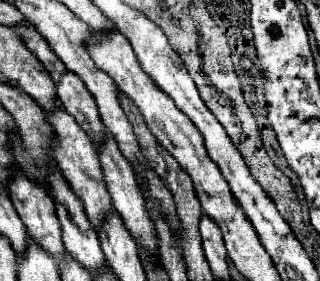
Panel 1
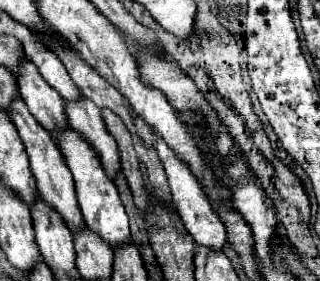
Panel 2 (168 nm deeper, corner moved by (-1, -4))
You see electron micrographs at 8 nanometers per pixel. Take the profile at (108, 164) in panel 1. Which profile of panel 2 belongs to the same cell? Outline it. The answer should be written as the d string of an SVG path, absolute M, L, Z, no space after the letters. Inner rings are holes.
M82 96L78 104L66 104L66 116L70 126L86 138L86 142L98 152L100 162L104 172L114 180L122 170L120 170L120 156L118 156L118 146L116 140L110 136L102 110L92 102Z

